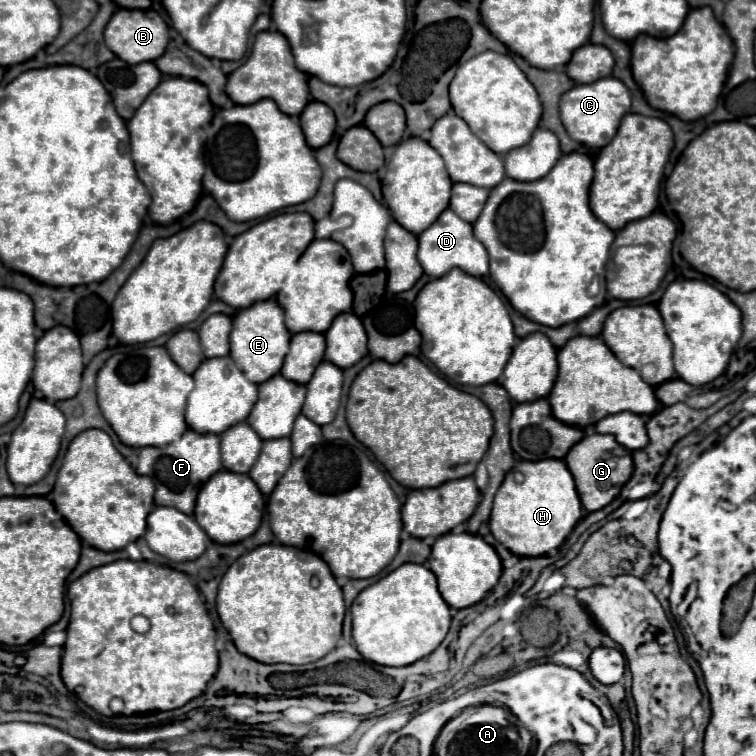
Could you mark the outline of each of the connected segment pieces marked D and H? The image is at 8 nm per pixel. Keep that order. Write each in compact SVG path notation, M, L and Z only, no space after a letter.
M450 208L444 210L438 220L426 228L422 234L418 234L418 260L424 268L424 272L432 278L444 276L452 268L460 268L472 276L484 276L488 274L488 252L486 248L474 238L472 224L458 218Z
M519 460L506 474L494 496L490 532L518 556L544 556L558 548L584 516L572 474L564 460Z

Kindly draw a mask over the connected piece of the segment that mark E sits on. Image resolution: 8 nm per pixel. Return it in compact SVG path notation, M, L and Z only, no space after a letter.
M260 300L248 308L236 312L232 320L230 332L230 356L236 360L236 366L248 376L252 382L264 382L280 372L280 364L288 354L288 340L290 332L284 324L284 310L276 300Z

